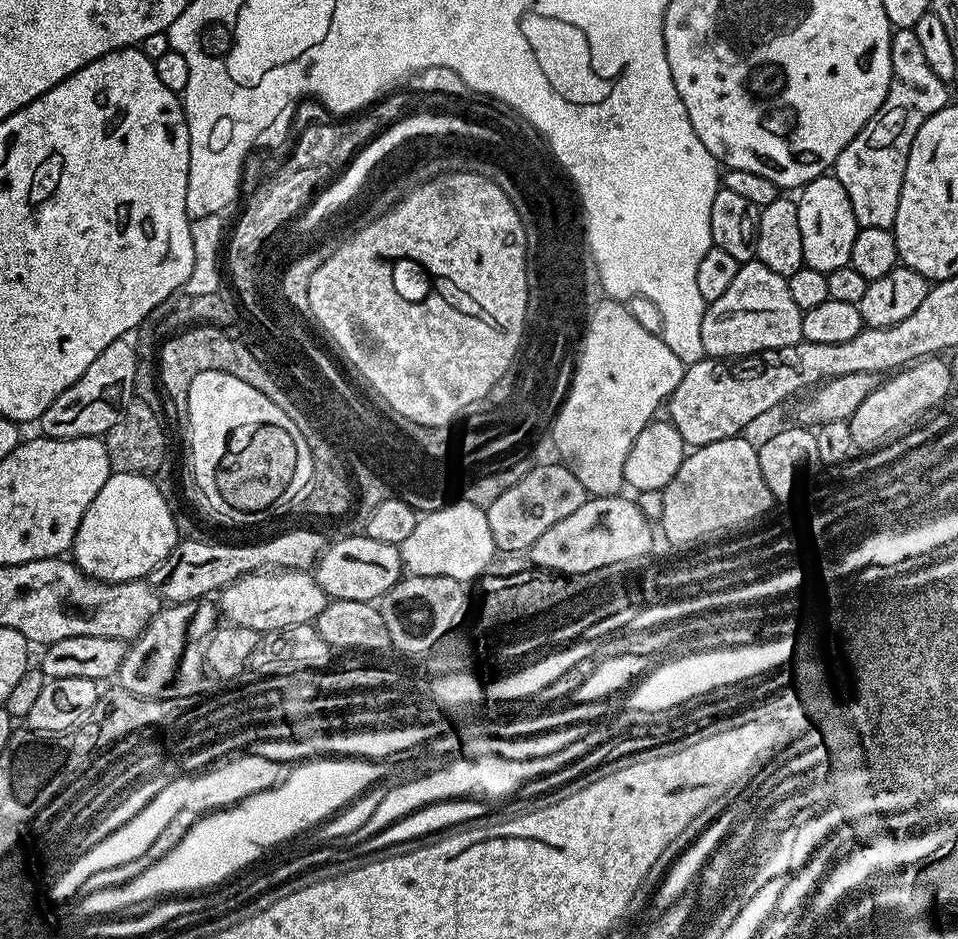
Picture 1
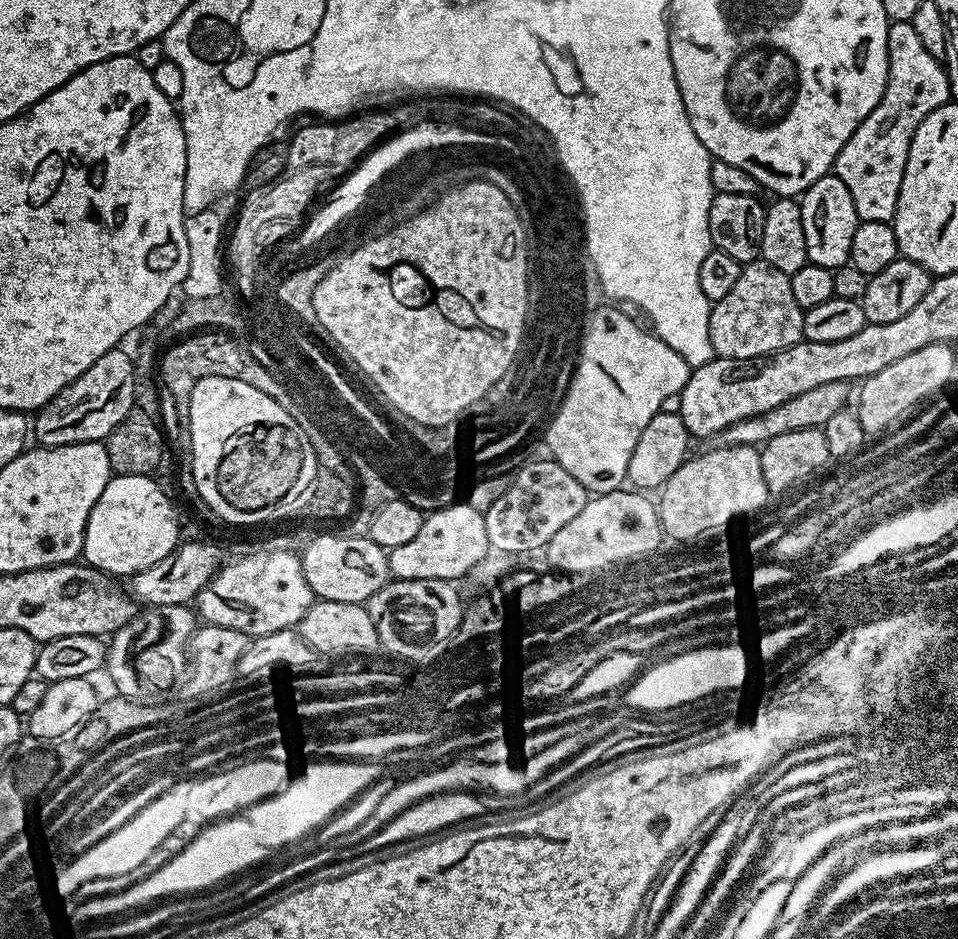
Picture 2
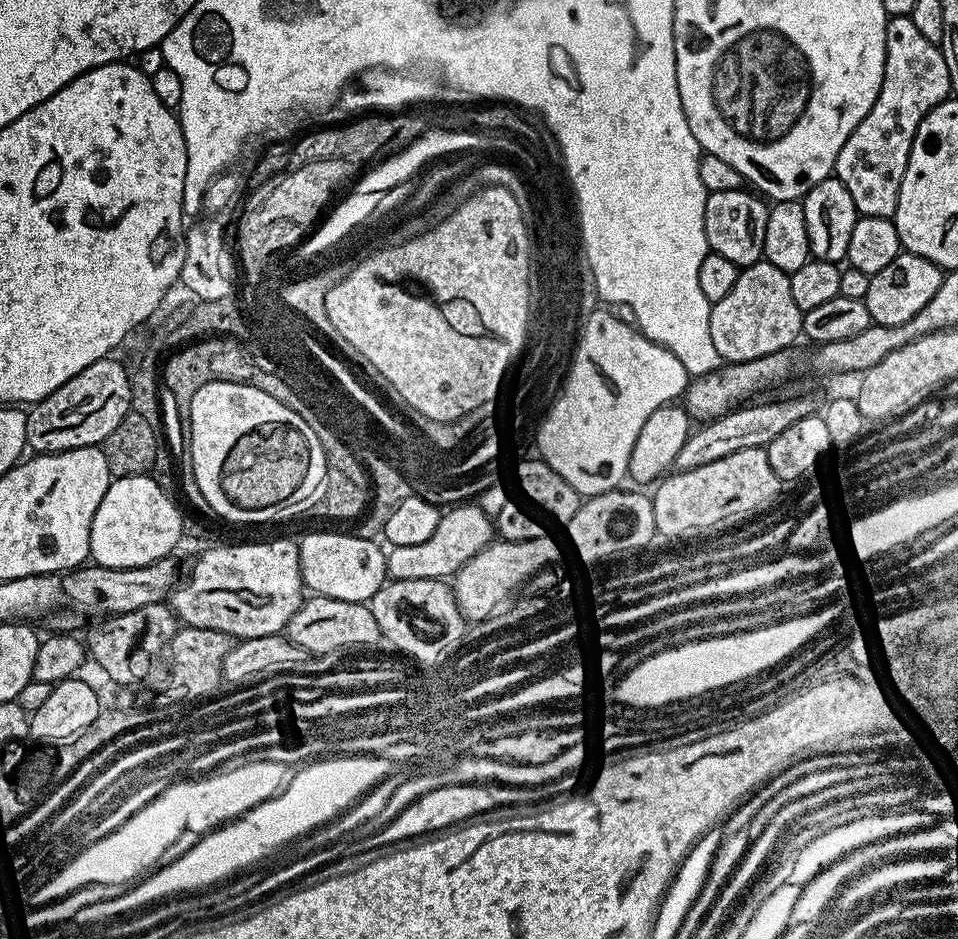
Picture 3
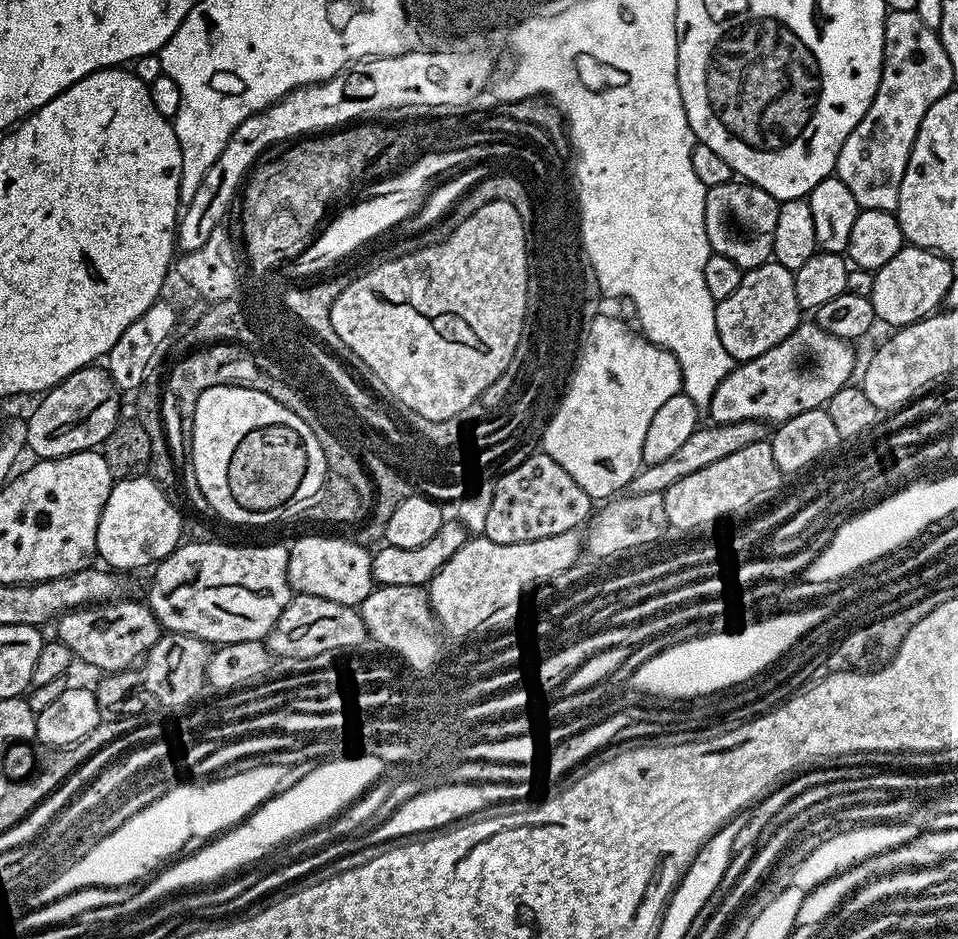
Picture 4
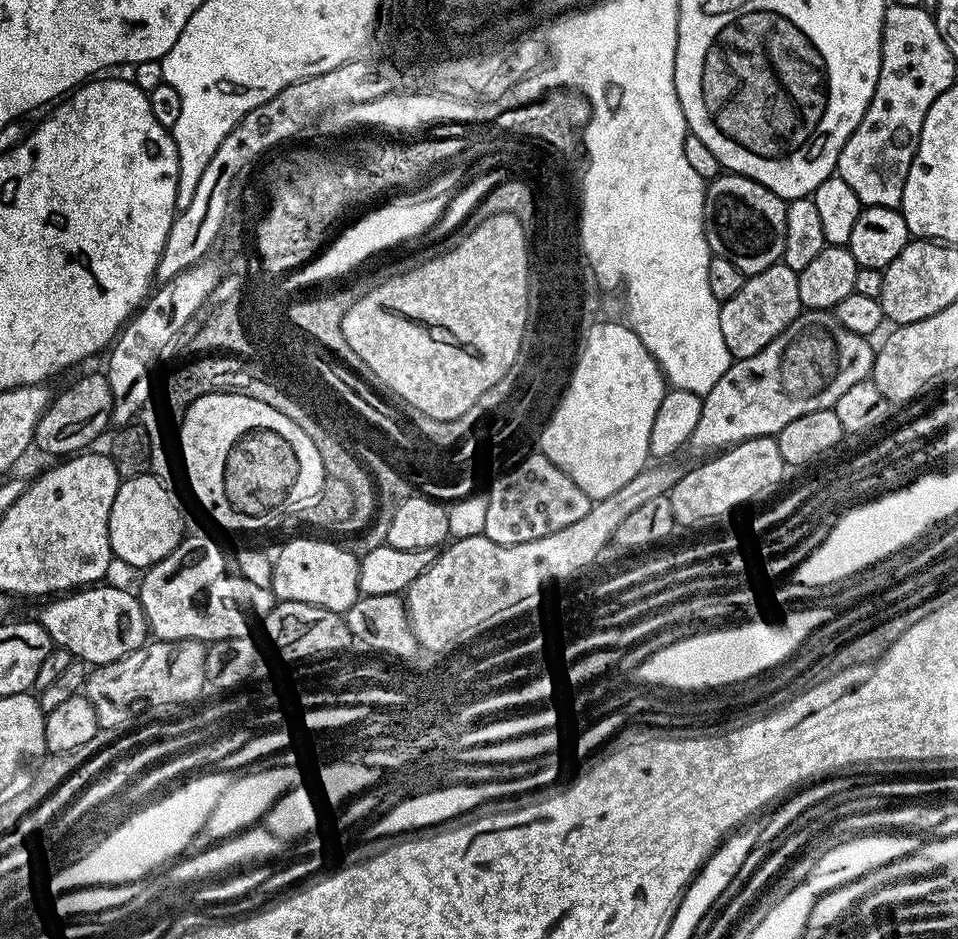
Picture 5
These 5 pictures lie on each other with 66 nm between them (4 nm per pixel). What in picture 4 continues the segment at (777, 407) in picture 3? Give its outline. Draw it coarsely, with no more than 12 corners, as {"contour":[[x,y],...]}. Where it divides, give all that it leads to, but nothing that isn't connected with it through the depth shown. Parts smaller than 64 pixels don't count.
{"contour":[[762,420],[697,427],[663,462],[644,464],[627,491],[663,493],[745,446],[768,440]]}

